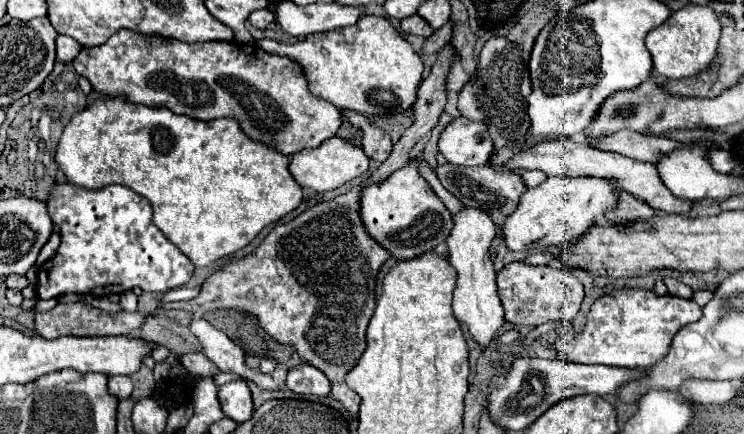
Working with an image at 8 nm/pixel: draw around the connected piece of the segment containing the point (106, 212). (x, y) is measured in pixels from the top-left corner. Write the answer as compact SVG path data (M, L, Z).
M56 183L46 201L52 221L60 227L62 243L52 259L48 259L38 271L36 297L24 299L20 305L24 311L32 311L40 299L52 299L64 293L88 293L88 295L110 295L124 293L132 287L140 287L152 293L166 293L170 289L182 287L190 281L194 265L186 255L164 237L164 233L152 223L152 205L142 195L134 193L124 185L108 185L100 191L88 191L72 183Z

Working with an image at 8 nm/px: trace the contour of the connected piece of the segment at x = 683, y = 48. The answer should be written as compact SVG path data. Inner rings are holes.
M686 5L680 11L674 11L666 23L650 31L646 37L646 47L654 59L654 69L670 79L696 77L698 73L712 69L718 53L720 31L722 27L718 15L710 7Z

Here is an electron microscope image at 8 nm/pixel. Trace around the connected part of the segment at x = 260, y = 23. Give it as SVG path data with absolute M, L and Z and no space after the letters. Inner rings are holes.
M258 9L250 15L250 23L258 29L266 29L272 23L272 19L274 19L274 13L270 9Z

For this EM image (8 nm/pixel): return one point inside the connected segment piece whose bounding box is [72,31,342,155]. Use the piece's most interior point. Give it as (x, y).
(268, 94)

